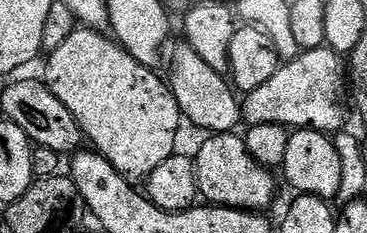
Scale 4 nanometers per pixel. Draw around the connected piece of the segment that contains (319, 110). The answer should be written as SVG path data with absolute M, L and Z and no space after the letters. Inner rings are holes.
M326 47L300 52L292 61L280 64L277 75L273 75L269 83L257 87L257 91L246 94L241 101L241 117L248 126L257 123L277 123L292 130L315 129L328 135L334 135L346 126L343 124L347 121L347 109L349 113L349 77L345 72L344 58Z

